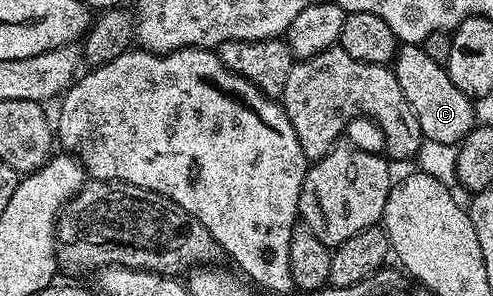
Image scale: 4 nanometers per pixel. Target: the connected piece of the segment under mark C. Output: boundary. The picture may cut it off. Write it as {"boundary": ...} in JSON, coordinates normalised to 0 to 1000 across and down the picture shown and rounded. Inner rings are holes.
{"boundary":[[[819,149],[803,176],[797,230],[805,280],[813,280],[813,307],[822,307],[822,334],[830,334],[830,361],[838,361],[838,375],[846,389],[846,416],[854,416],[854,443],[864,473],[929,493],[931,480],[939,473],[939,459],[953,436],[963,432],[968,399],[963,399],[963,368],[955,358],[961,355],[957,331],[945,328],[919,280],[919,267],[911,267],[905,230],[878,213],[878,199],[870,199],[870,186],[862,186],[862,172],[850,152]]]}

